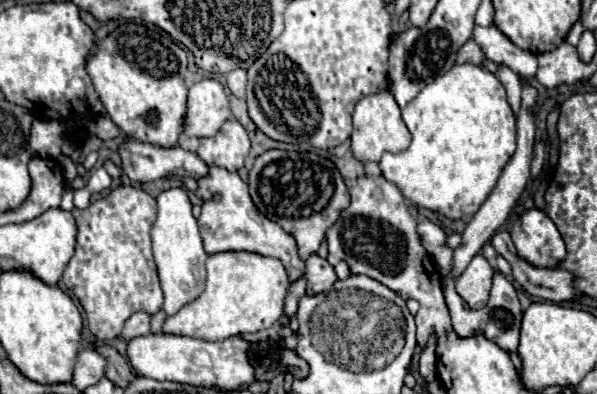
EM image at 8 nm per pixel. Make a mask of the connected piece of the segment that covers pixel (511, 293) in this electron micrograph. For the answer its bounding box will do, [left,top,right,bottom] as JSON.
[442,270,522,352]

